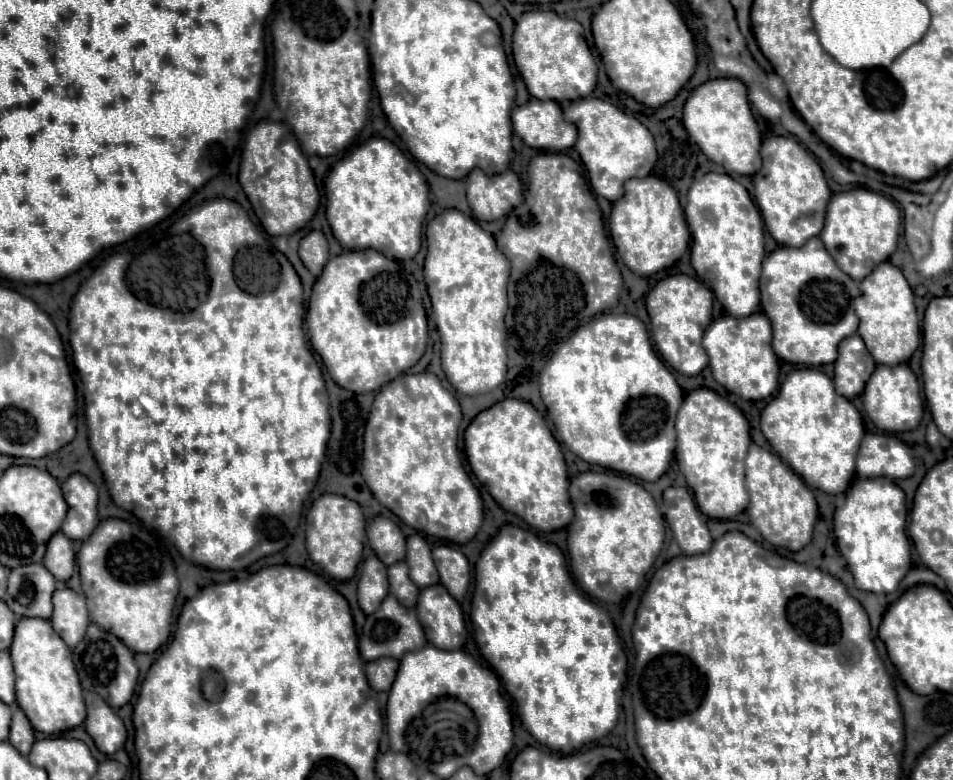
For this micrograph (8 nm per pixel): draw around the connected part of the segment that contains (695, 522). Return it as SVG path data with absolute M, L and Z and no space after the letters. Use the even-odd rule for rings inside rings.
M667 488L663 492L663 516L683 550L683 554L703 554L711 548L711 534L707 530L707 524L697 508L695 514L695 500L687 488Z

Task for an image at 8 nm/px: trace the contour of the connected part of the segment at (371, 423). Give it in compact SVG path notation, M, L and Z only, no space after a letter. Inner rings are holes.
M403 374L377 392L365 424L363 438L363 478L373 496L395 516L399 516L407 526L413 526L415 530L421 530L441 540L449 540L453 544L469 542L483 522L481 496L459 460L459 422L461 408L455 396L447 388L443 388L435 374Z

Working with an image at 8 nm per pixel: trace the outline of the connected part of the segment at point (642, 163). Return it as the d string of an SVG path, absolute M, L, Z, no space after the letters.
M581 98L565 104L563 118L577 126L577 144L575 150L581 156L583 166L587 168L591 188L595 194L615 202L623 194L623 182L629 178L645 178L653 170L657 160L655 142L651 132L633 116L627 116L619 108L599 98Z

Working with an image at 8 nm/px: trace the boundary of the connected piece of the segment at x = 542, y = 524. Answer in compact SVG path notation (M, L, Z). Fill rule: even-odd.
M507 398L479 412L465 428L463 440L473 474L503 510L521 516L529 526L541 532L565 528L573 520L561 446L543 416L529 402Z

